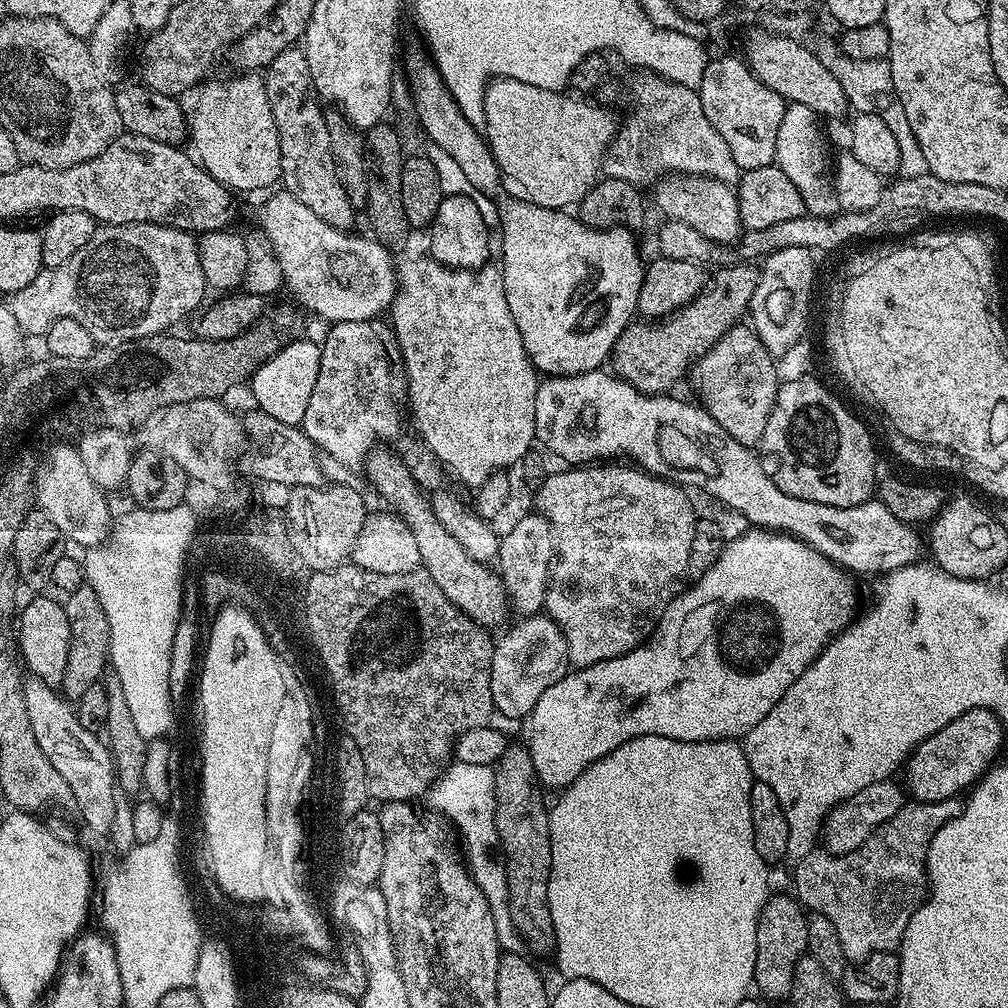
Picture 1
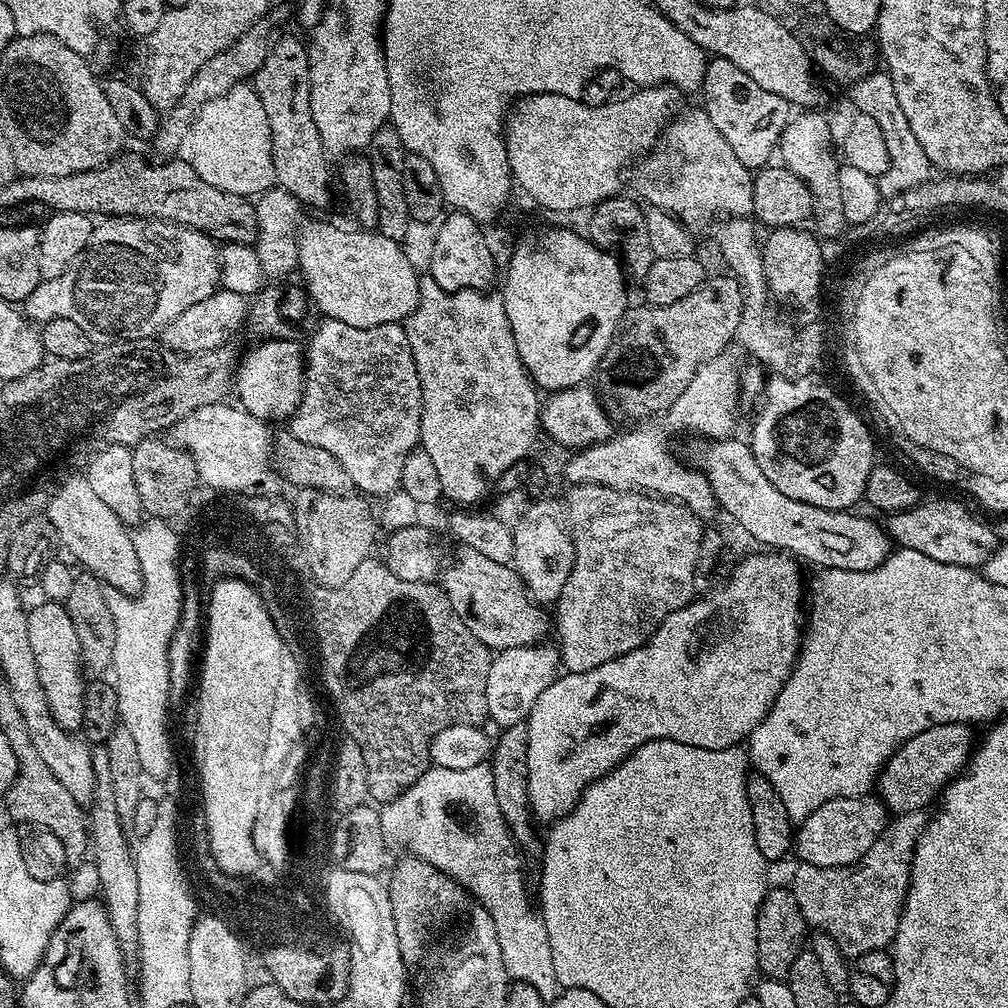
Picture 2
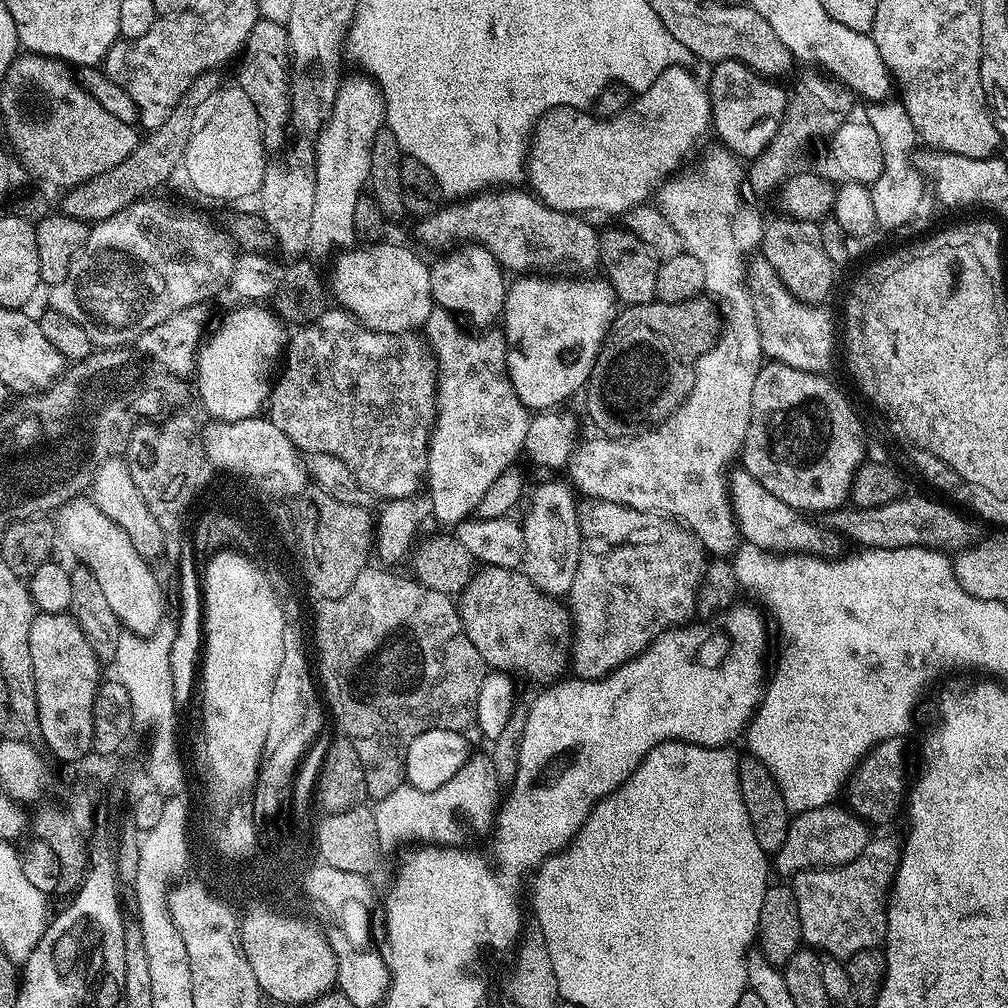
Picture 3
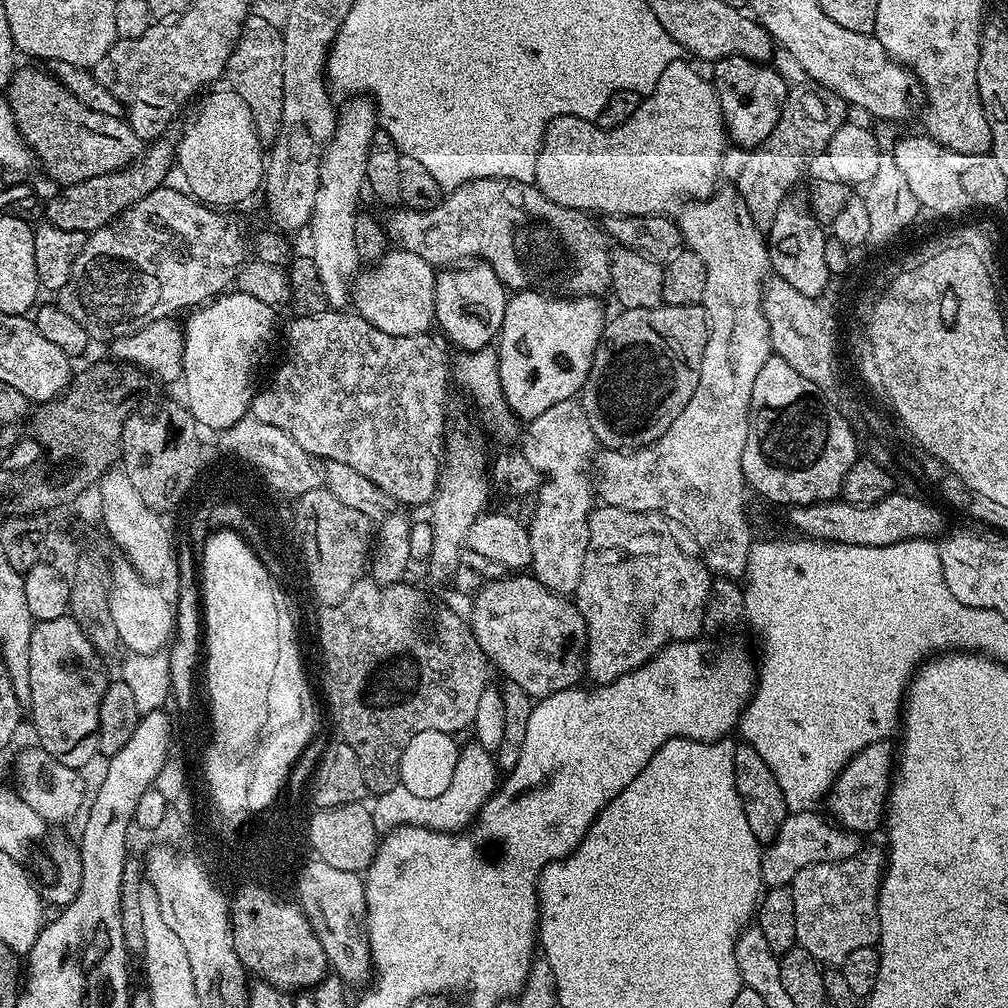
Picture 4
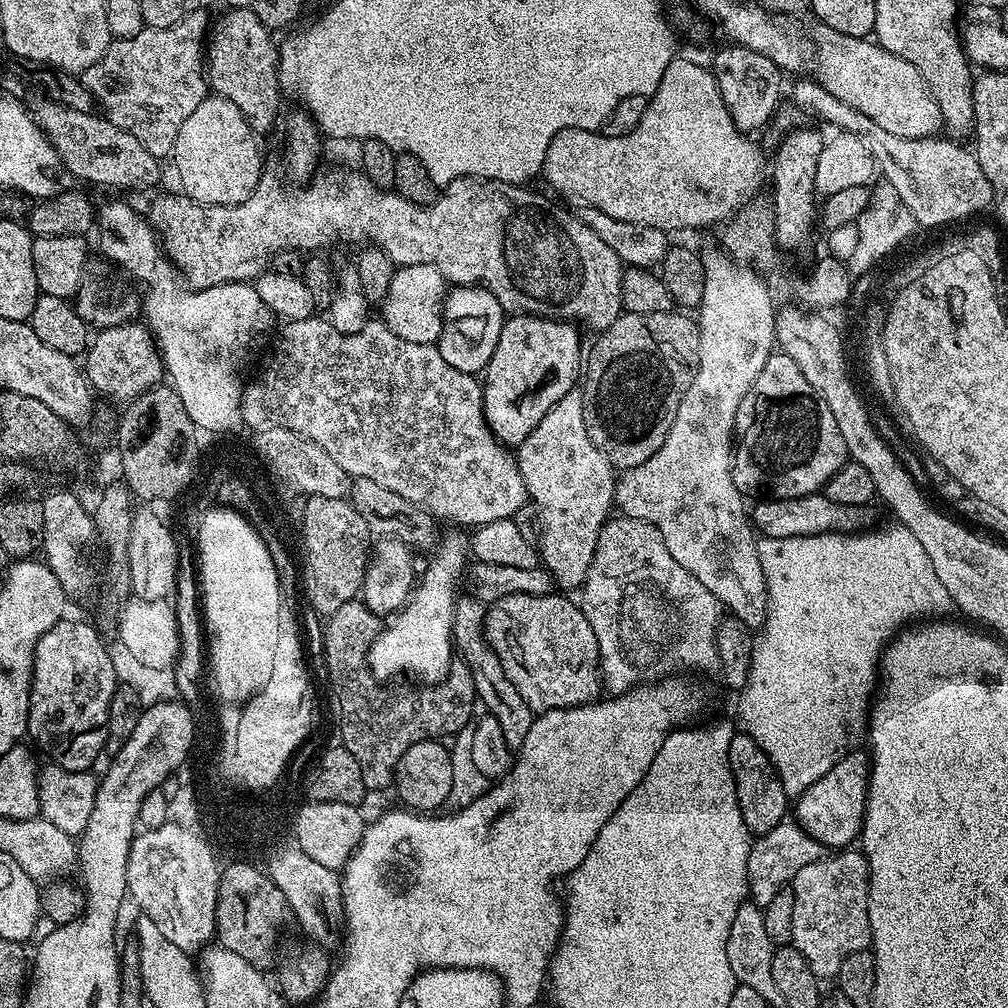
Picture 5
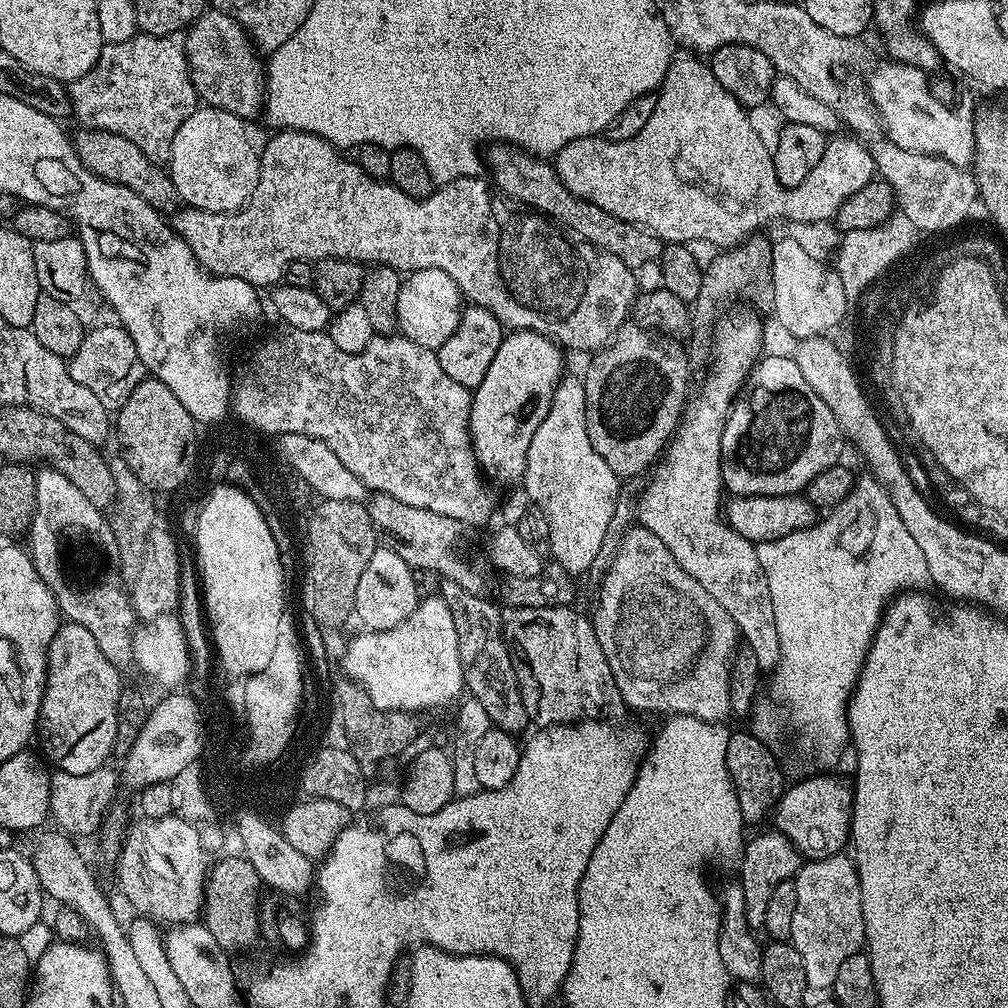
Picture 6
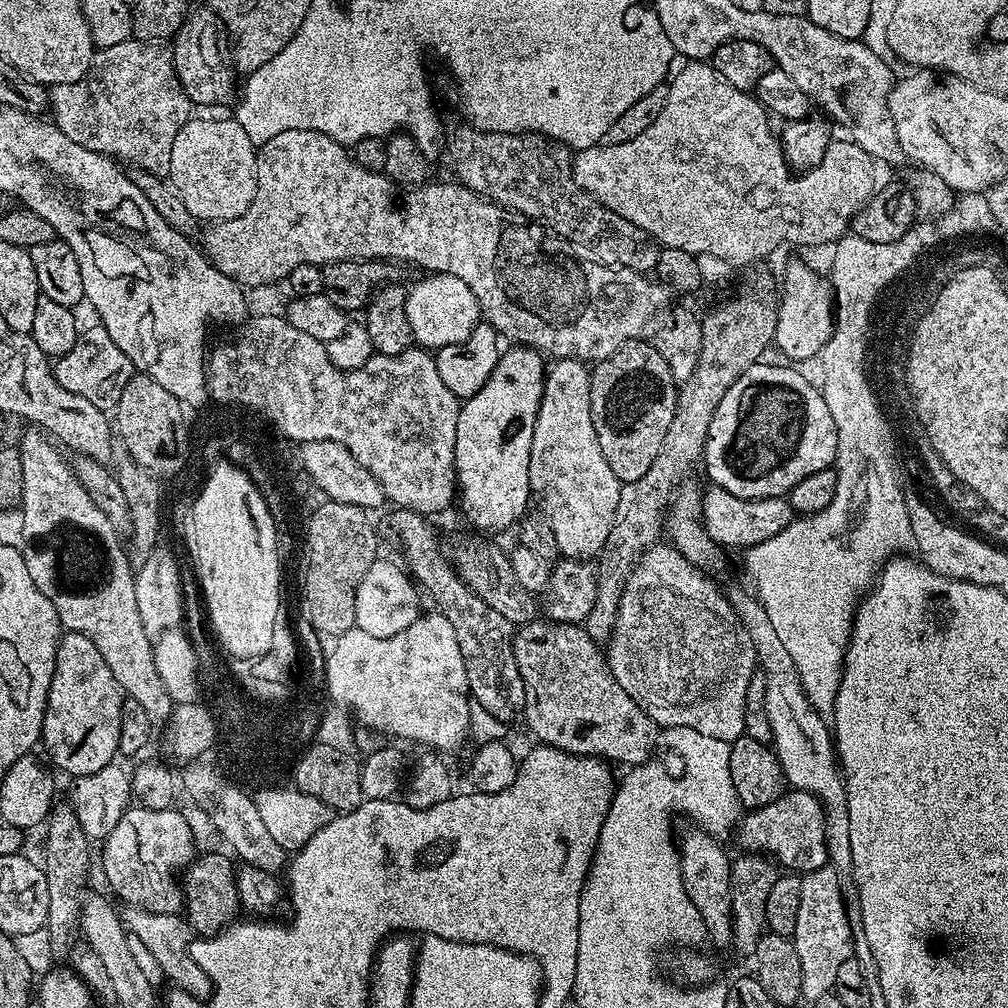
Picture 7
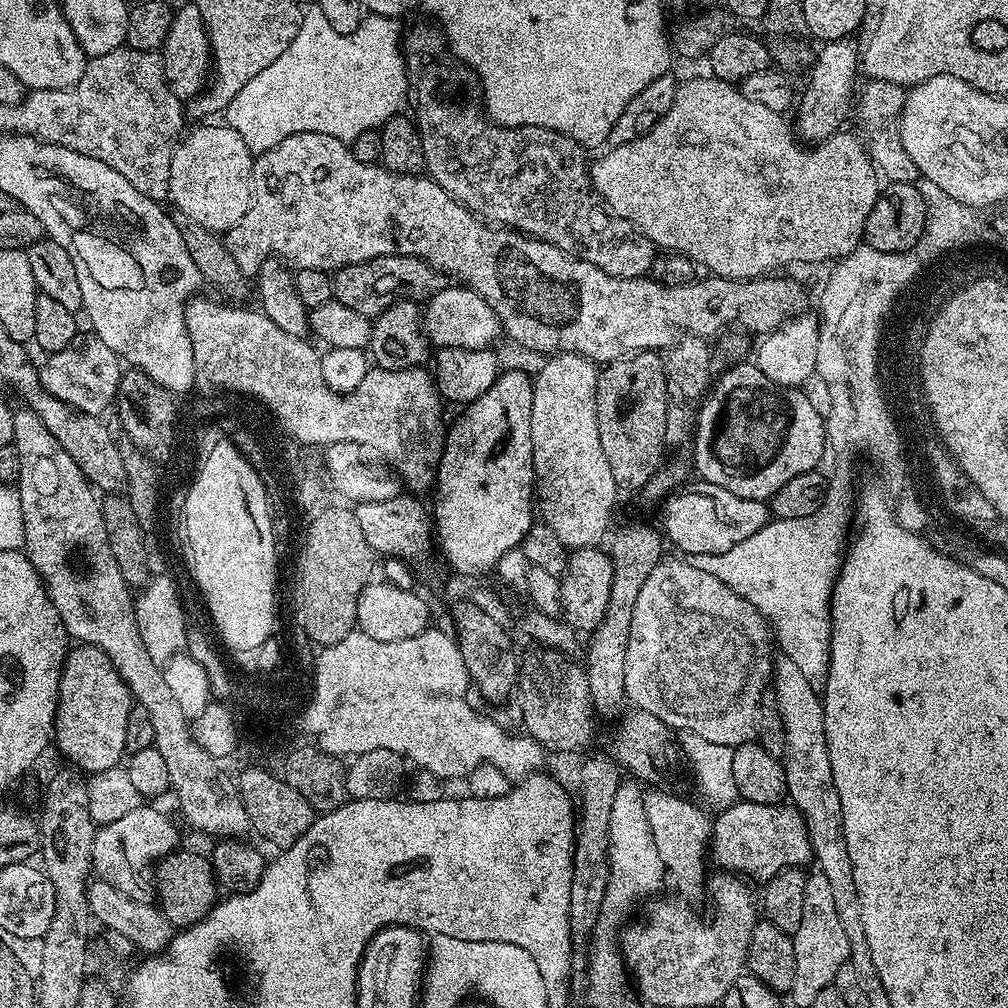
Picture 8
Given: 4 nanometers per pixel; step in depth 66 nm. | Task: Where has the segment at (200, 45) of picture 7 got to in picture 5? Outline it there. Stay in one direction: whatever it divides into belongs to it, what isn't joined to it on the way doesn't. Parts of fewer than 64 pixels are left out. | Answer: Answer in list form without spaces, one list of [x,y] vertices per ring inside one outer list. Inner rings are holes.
[[[234,8],[225,11],[220,21],[211,25],[206,36],[206,79],[208,87],[215,95],[224,96],[242,110],[246,122],[253,132],[263,134],[276,124],[280,112],[280,50],[277,41],[272,41],[273,33],[250,10]]]

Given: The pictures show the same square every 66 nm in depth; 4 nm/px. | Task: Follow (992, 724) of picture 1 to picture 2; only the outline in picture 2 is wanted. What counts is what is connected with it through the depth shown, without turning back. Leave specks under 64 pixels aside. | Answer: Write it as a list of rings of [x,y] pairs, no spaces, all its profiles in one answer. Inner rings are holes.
[[[943,724],[922,734],[914,734],[888,759],[878,777],[878,795],[889,813],[901,816],[907,812],[927,809],[927,804],[937,799],[944,789],[965,771],[974,751],[972,732],[968,724]]]

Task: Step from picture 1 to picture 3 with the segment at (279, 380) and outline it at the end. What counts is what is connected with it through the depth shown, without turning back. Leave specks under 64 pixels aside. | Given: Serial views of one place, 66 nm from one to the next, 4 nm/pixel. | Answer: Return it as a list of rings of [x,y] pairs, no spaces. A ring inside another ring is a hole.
[[[264,306],[240,307],[244,308],[234,309],[224,326],[212,338],[209,337],[208,343],[210,344],[208,346],[206,344],[199,351],[198,359],[194,364],[194,376],[196,372],[198,386],[201,390],[200,400],[212,418],[222,422],[251,420],[261,415],[260,407],[263,404],[265,407],[269,403],[274,391],[274,377],[278,372],[276,363],[279,360],[281,363],[290,339],[285,325],[267,307],[266,309]]]

